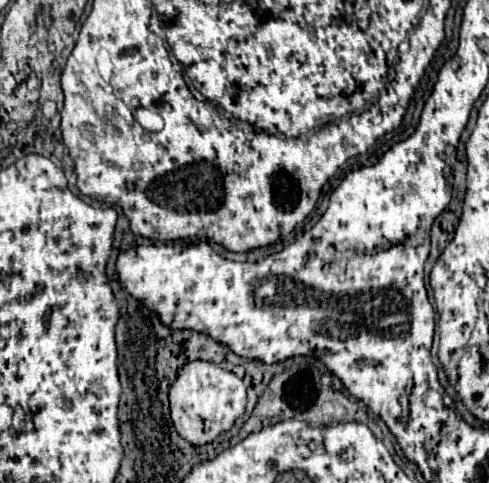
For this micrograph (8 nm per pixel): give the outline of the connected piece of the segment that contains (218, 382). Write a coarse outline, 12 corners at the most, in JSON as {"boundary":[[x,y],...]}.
{"boundary":[[187,363],[169,391],[191,445],[213,443],[245,413],[243,381]]}

